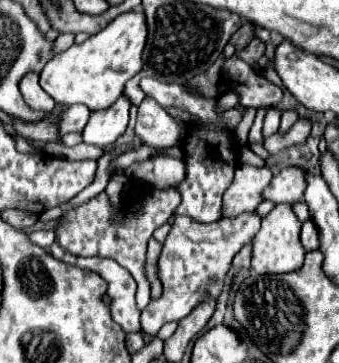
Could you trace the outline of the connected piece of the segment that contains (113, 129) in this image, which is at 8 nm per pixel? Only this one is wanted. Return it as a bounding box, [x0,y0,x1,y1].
[81,96,131,150]

